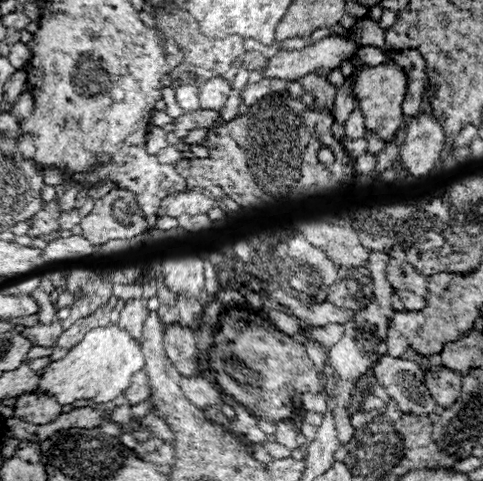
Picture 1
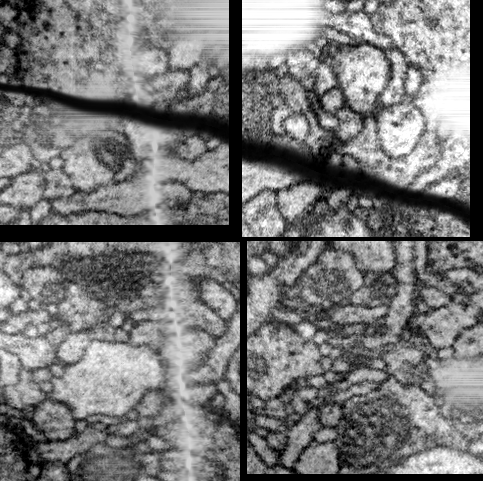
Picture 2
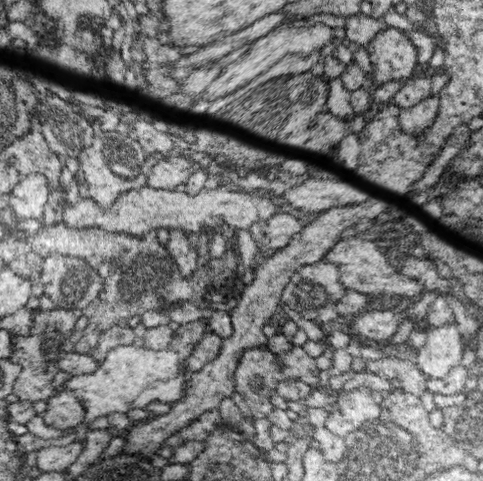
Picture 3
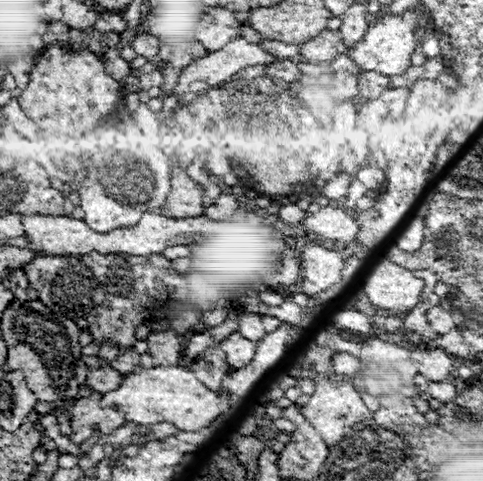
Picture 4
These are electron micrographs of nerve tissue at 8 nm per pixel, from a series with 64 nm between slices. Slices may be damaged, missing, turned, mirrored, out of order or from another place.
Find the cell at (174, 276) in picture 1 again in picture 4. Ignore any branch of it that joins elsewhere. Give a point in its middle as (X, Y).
(240, 351)

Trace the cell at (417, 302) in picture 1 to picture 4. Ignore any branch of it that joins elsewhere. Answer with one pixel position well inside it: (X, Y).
(441, 321)

